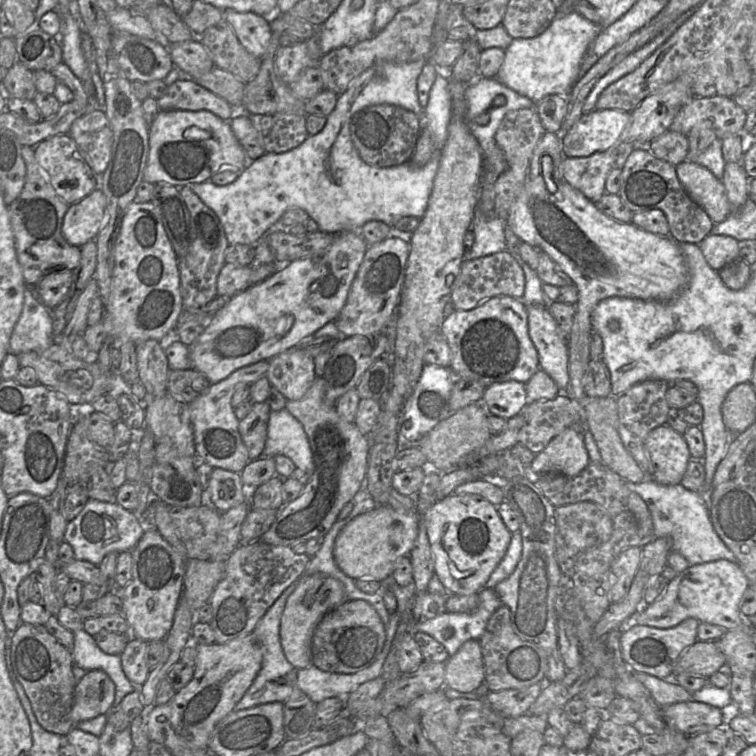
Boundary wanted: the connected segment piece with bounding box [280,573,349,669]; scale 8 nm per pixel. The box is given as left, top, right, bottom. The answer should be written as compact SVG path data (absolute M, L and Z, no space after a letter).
M322 573L302 575L298 579L298 585L293 593L288 597L280 622L280 641L286 659L297 669L303 669L313 665L311 655L311 643L314 630L322 617L349 601L345 589L340 581Z

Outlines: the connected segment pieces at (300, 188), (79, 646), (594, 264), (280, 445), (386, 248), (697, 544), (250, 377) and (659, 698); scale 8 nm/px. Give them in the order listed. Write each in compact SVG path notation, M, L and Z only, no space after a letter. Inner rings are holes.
M420 59L405 64L381 62L371 66L354 78L344 93L338 95L335 108L327 116L324 128L315 135L309 135L298 147L283 153L265 153L255 160L249 160L248 166L230 184L219 186L207 180L186 186L189 186L216 213L229 245L255 245L267 235L270 229L279 225L283 213L292 208L305 210L309 217L316 221L319 231L327 233L345 230L360 232L360 228L371 220L382 221L392 227L400 217L412 216L421 219L427 210L452 116L452 100L448 90L449 78L443 70L440 70L436 76L427 106L422 108L418 102L417 79L428 60ZM377 104L400 106L420 117L421 128L430 132L434 142L432 156L424 166L417 167L409 160L398 166L375 167L361 159L351 139L350 121L356 112Z
M84 629L72 631L74 647L71 651L74 664L91 671L99 669L107 673L115 685L114 707L118 707L122 699L129 693L139 689L125 675L120 655L108 655L97 645L94 637Z
M542 175L526 177L522 191L510 208L507 225L517 237L546 253L572 279L578 290L572 330L568 339L569 384L566 395L581 409L586 400L583 389L583 376L590 361L592 335L592 312L596 305L610 297L625 297L641 300L667 301L674 298L684 287L687 278L687 265L679 242L668 236L661 236L636 227L631 222L621 223L609 218L597 209L594 202L565 181L558 183L558 190L550 193Z
M286 408L271 410L265 447L259 458L273 458L276 455L289 457L300 470L314 470L312 451L305 430Z
M392 234L368 246L346 303L334 320L343 337L384 333L388 320L396 313L409 254L410 244Z
M647 478L640 483L626 482L626 486L646 503L653 521L654 538L671 537L672 550L681 554L690 566L721 559L736 563L734 554L713 527L708 500L705 496L681 484L663 485L652 478Z
M262 360L232 372L225 379L210 384L207 391L189 403L190 419L194 430L194 444L198 460L213 468L240 473L250 461L248 451L238 431L238 420L231 406L235 388L240 383L254 383L266 376L269 362Z
M630 665L627 666L633 676L650 691L653 699L661 707L679 702L694 701L692 699L693 693L686 691L680 685L666 682L663 679L643 672L638 672Z

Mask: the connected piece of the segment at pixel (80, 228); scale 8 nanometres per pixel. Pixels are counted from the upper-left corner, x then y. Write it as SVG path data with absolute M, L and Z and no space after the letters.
M99 188L69 205L61 228L64 239L77 247L95 240L105 222L105 208L106 197Z

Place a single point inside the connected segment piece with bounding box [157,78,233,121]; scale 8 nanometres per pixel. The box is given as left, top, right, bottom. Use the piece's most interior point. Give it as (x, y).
(186, 94)

